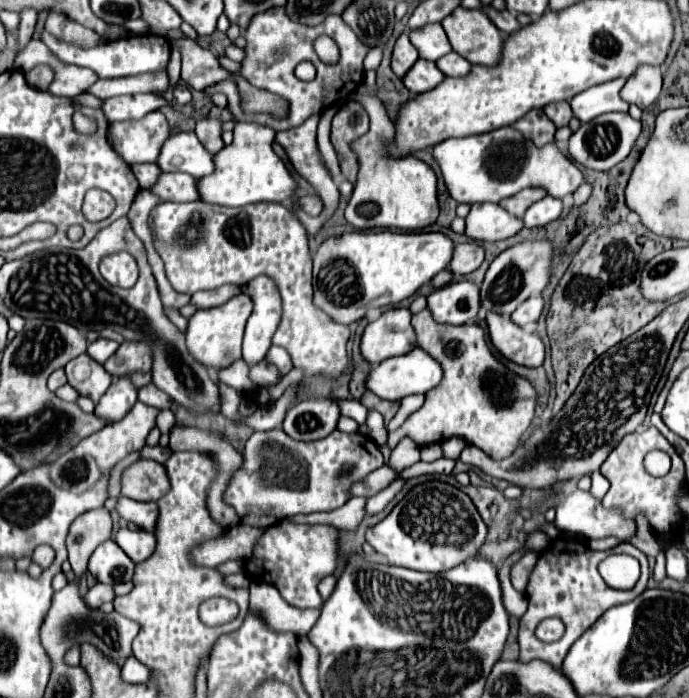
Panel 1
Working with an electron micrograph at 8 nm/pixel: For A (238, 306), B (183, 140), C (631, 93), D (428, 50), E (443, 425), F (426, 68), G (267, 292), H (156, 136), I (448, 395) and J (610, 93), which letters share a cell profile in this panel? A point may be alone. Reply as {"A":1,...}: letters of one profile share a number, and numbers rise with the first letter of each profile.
{"A":1,"B":2,"C":3,"D":4,"E":5,"F":6,"G":7,"H":8,"I":5,"J":9}

